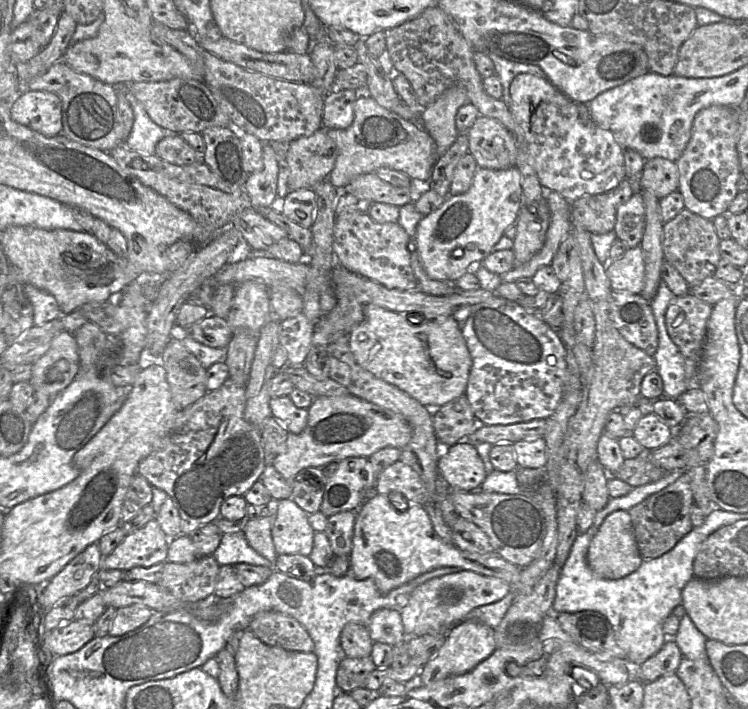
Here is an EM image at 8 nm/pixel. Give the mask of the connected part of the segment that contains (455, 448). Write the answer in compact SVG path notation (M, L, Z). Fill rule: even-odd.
M468 439L443 448L438 459L441 479L451 490L479 490L487 476L485 465L473 442Z

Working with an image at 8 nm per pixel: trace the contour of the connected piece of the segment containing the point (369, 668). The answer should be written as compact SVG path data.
M371 656L363 658L343 657L336 674L338 691L351 692L362 688L369 674L376 669Z

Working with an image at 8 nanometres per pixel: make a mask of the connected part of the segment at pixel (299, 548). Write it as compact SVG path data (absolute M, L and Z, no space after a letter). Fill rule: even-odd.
M292 498L275 501L272 539L277 555L310 555L315 531L309 515Z

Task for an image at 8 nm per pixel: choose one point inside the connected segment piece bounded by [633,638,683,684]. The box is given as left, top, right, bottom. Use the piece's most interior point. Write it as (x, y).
(666, 661)

